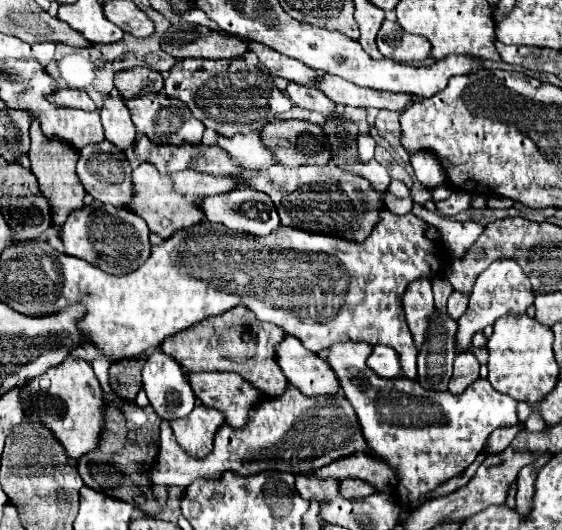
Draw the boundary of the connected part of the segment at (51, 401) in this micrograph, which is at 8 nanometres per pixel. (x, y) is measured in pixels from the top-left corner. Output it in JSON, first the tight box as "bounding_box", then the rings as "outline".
{"bounding_box":[19,356,103,460],"outline":[[[67,356],[67,360],[63,360],[59,366],[51,366],[41,376],[27,380],[19,388],[19,402],[23,408],[23,416],[51,430],[69,458],[77,460],[99,444],[103,426],[103,392],[99,380],[93,374],[93,368],[85,360]]]}

